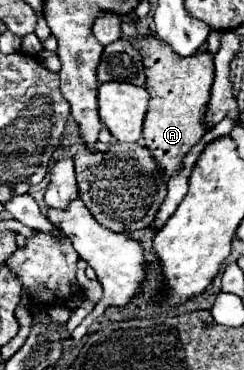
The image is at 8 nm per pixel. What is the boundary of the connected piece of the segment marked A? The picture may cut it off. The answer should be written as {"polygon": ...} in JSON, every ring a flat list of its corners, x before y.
{"polygon":[[144,40,140,54,146,70,146,90,150,94,142,144,152,152,162,176,172,178,184,168,184,156,206,132,204,112,208,108,210,88,214,82,214,62,208,52,196,52,190,58,182,58,174,54,168,44,162,44,162,40]]}

